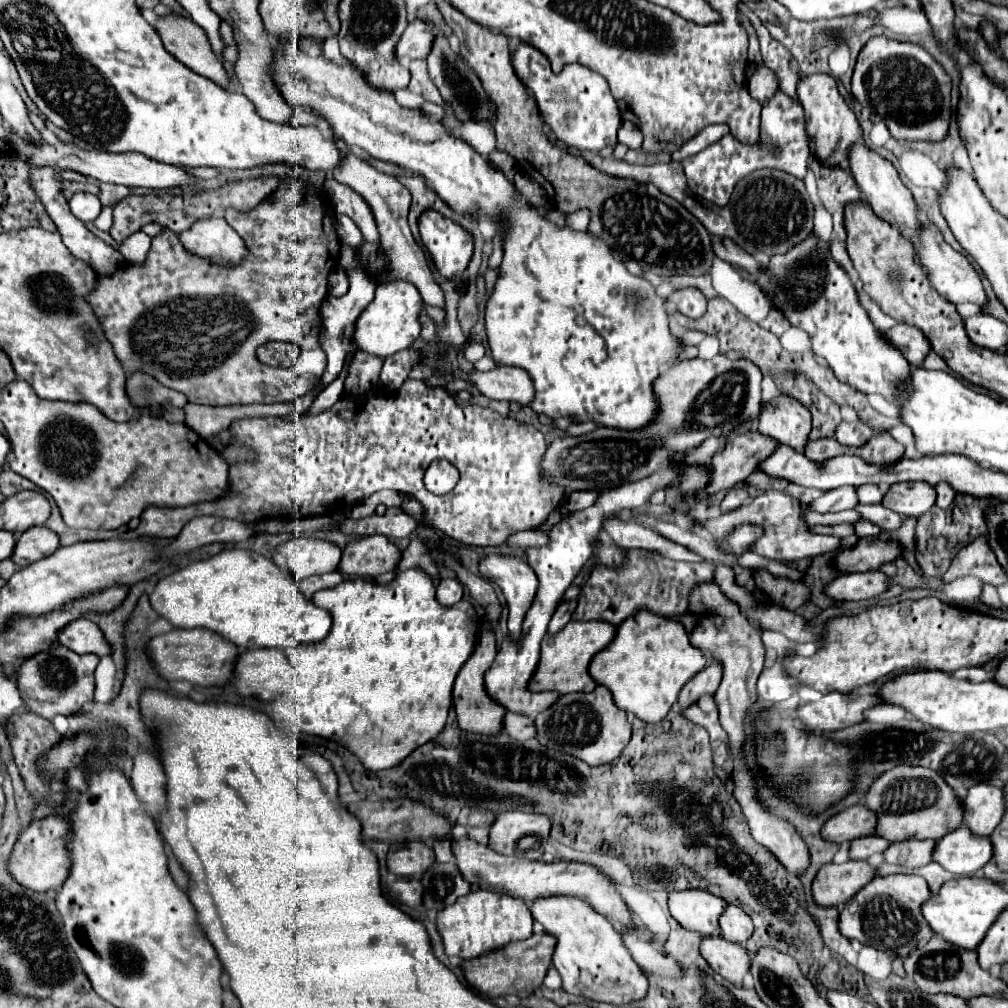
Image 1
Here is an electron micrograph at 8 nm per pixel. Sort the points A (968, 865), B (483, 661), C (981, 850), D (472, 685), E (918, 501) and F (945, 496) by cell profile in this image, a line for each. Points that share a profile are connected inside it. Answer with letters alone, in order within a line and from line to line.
A C
B D
E
F

